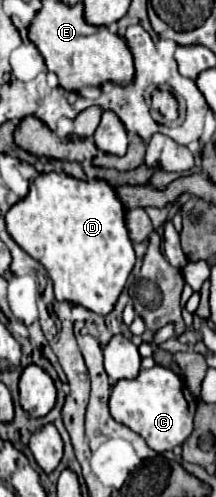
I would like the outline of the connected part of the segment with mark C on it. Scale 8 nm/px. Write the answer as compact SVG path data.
M155 365L151 369L141 369L135 379L121 379L113 385L109 397L111 417L135 433L139 433L147 445L157 451L171 451L181 447L183 441L193 431L193 415L197 409L197 399L189 393L185 383L167 367Z

